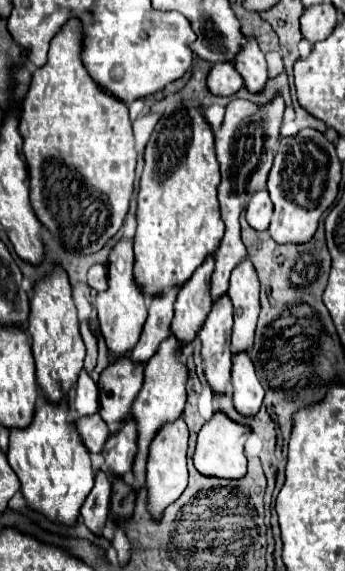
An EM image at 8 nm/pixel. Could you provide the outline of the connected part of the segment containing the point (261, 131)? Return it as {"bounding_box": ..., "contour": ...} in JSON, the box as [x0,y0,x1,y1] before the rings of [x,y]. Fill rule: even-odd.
{"bounding_box":[211,93,285,297],"contour":[[[277,93],[269,103],[257,105],[247,99],[233,99],[227,105],[225,119],[221,127],[215,131],[215,147],[217,147],[217,159],[221,165],[221,183],[219,183],[219,205],[221,205],[221,217],[225,221],[225,235],[219,243],[219,249],[215,253],[215,271],[211,277],[211,297],[221,297],[229,287],[229,275],[237,263],[241,263],[247,255],[247,249],[241,241],[241,229],[239,229],[239,215],[247,203],[247,199],[259,191],[259,187],[265,185],[267,173],[273,163],[273,151],[279,141],[279,129],[281,119],[285,111],[285,101],[281,93]]]}

